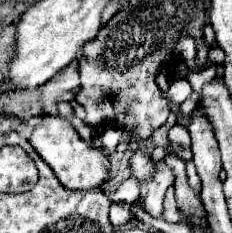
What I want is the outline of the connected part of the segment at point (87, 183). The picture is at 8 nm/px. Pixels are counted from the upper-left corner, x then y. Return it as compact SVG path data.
M42 114L40 124L36 124L32 130L30 144L38 152L38 156L54 170L62 186L70 190L98 188L108 178L108 170L110 170L108 156L102 150L86 144L72 128L72 124L60 114Z

